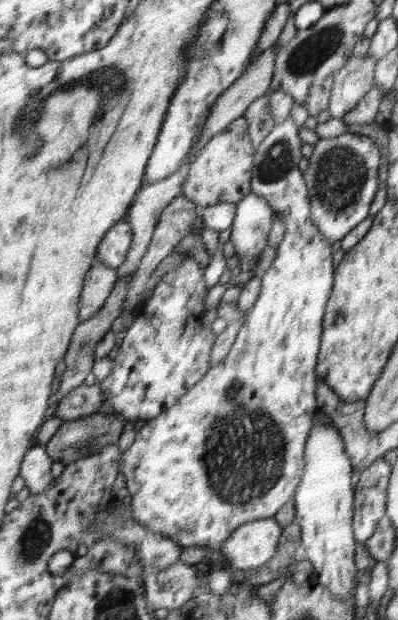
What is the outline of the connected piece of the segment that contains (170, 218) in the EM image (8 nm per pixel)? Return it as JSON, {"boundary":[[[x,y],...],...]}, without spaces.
{"boundary":[[[181,194],[163,209],[156,227],[154,228],[149,248],[145,251],[143,258],[139,260],[139,264],[133,273],[133,279],[129,281],[127,300],[123,303],[123,311],[134,311],[136,306],[140,304],[139,300],[141,300],[141,294],[145,292],[145,284],[149,282],[151,275],[157,270],[157,265],[163,258],[167,258],[167,256],[171,254],[173,248],[175,248],[175,246],[177,246],[189,232],[192,232],[193,222],[195,222],[197,216],[199,216],[199,208],[196,206],[195,202],[187,200],[187,198],[183,197]]]}

